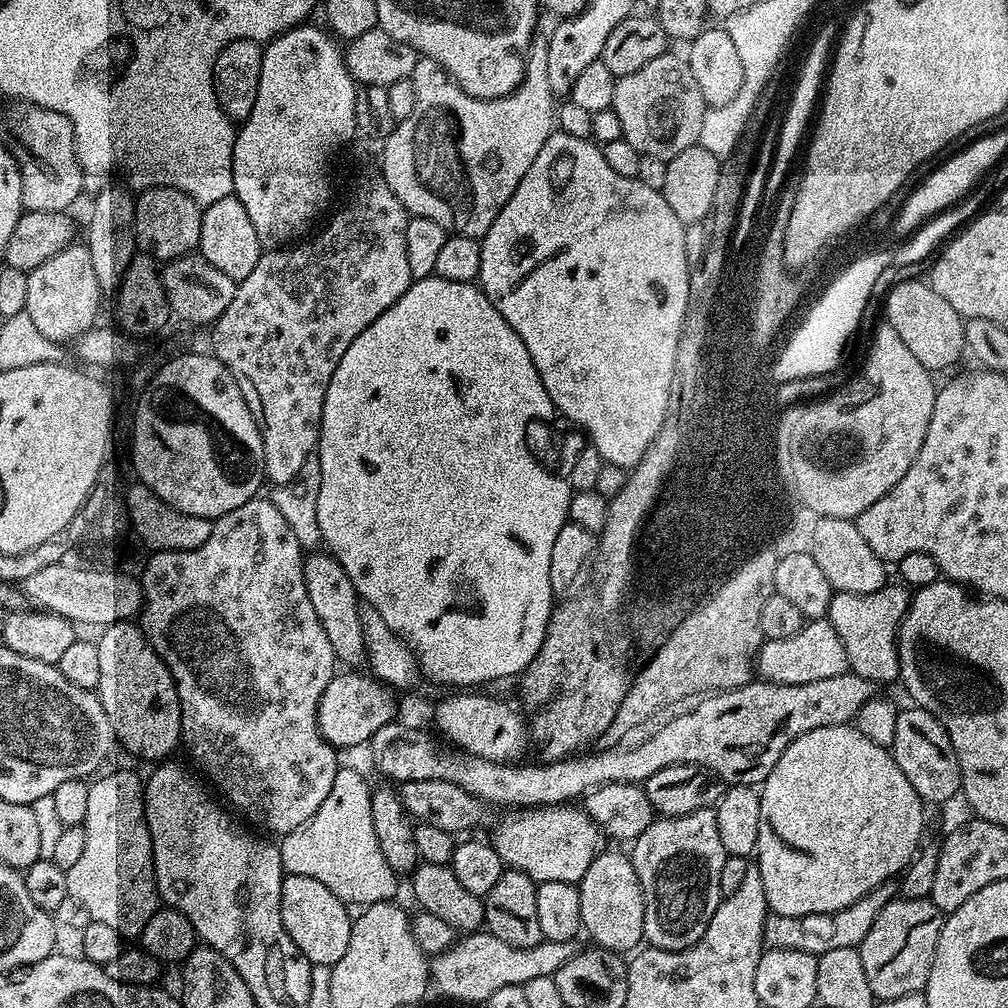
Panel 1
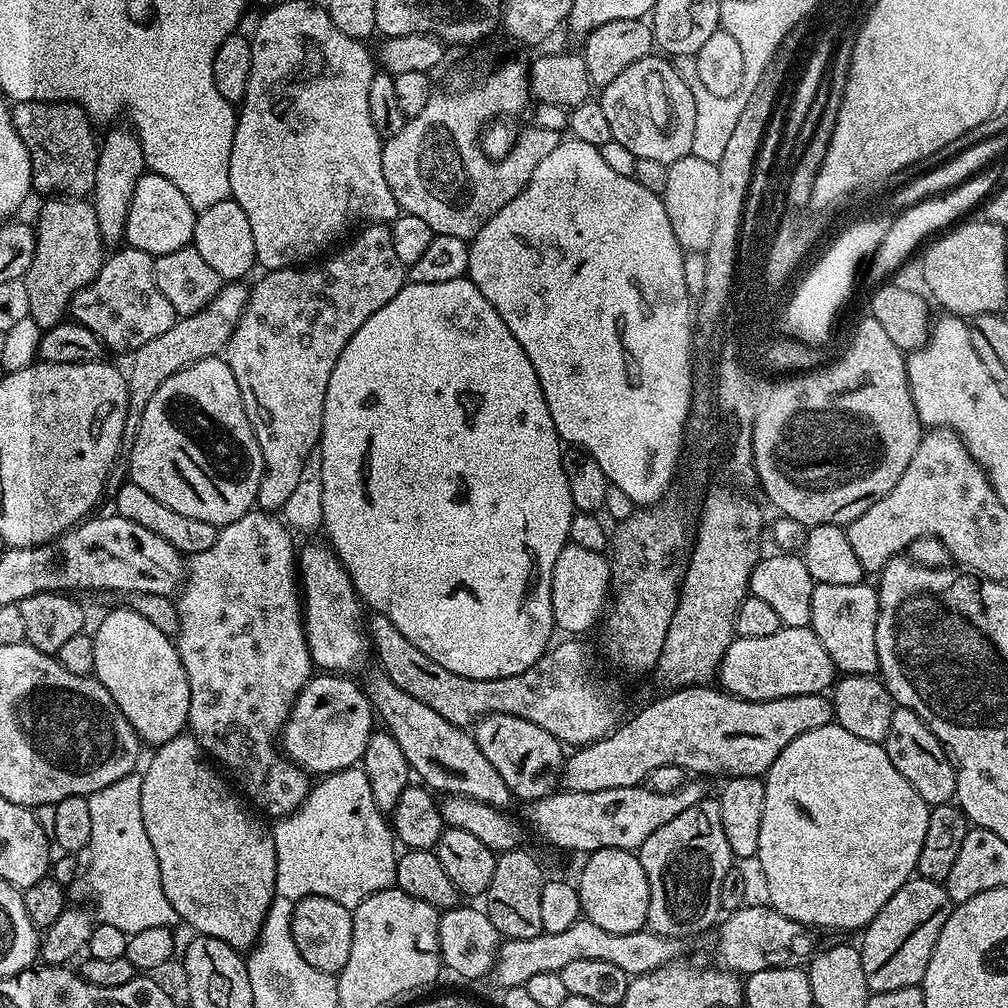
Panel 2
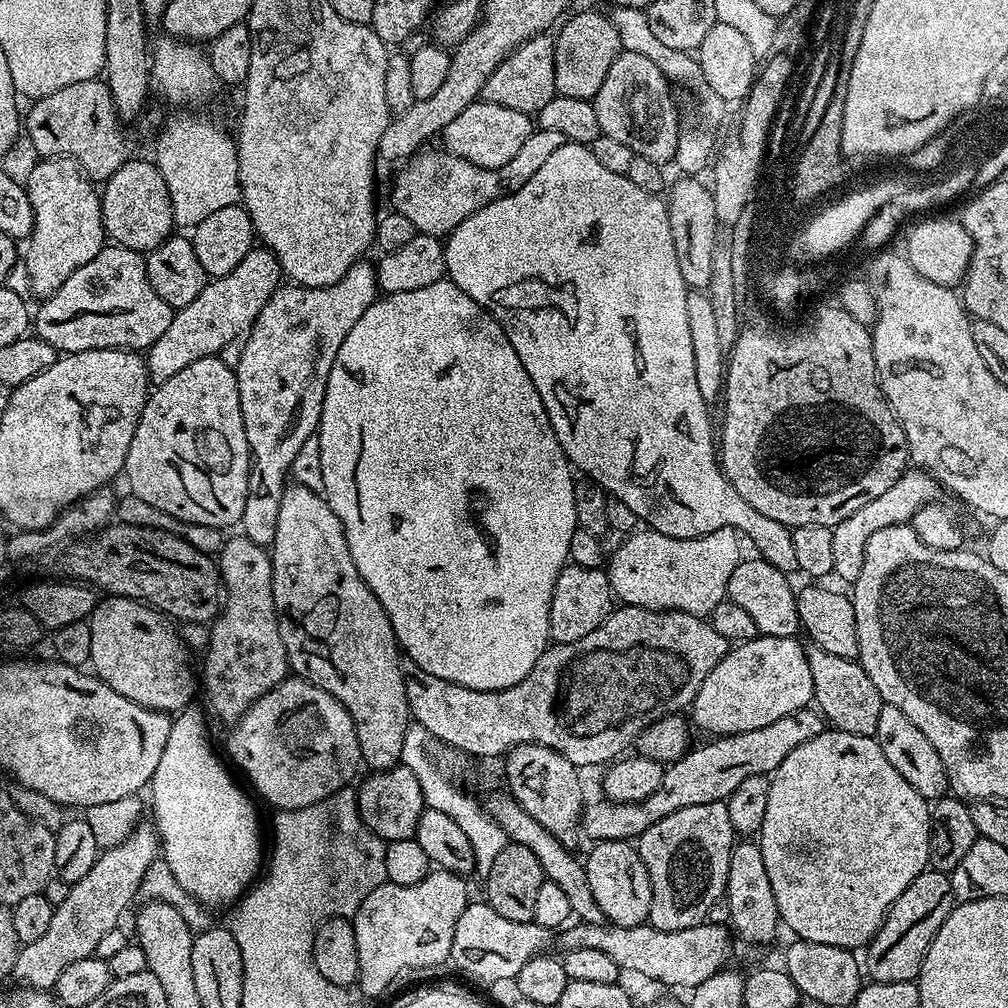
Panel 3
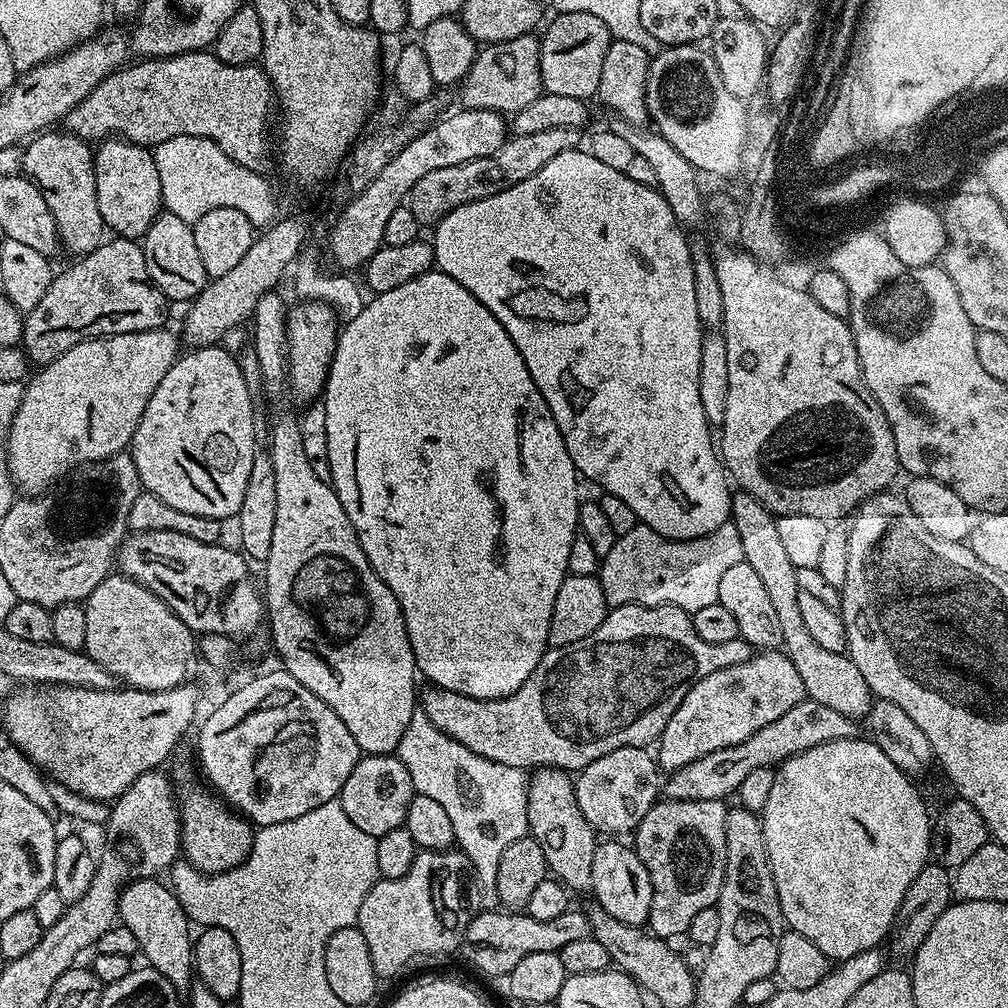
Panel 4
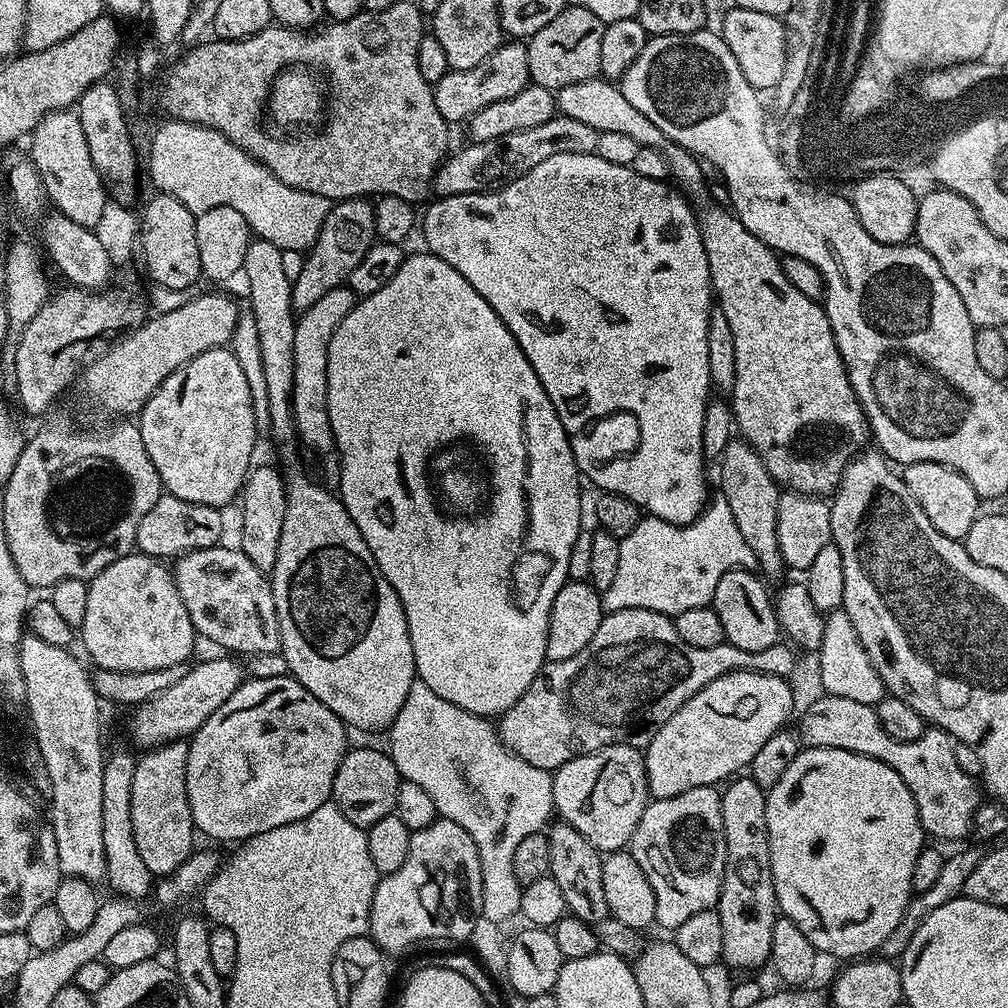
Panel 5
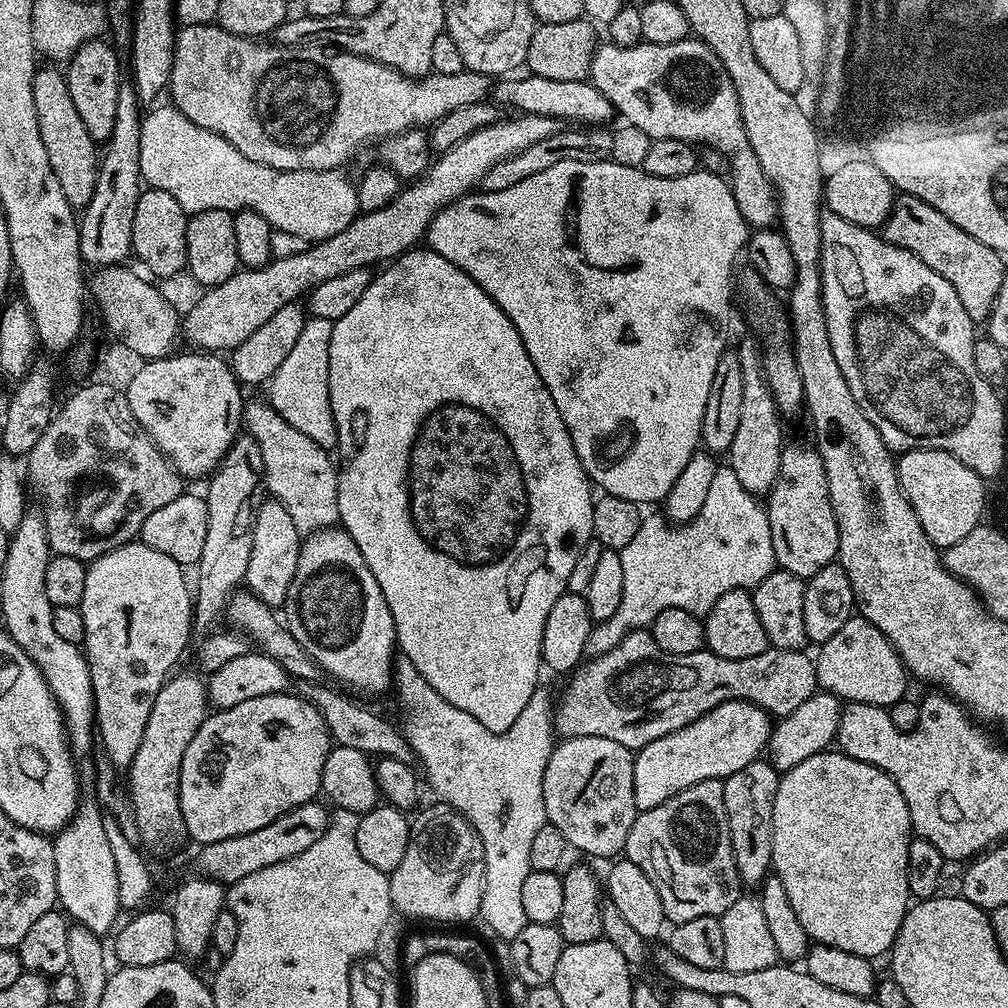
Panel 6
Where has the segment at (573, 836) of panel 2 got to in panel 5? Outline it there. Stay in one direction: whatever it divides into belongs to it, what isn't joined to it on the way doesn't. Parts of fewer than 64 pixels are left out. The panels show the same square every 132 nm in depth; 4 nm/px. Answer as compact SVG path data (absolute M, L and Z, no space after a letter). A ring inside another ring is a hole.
M820 694L800 716L798 739L804 748L850 750L881 760L894 769L902 782L906 782L916 803L920 824L929 837L960 840L964 835L969 835L974 814L982 803L982 792L978 787L977 777L964 773L964 768L952 749L954 741L944 729L928 726L918 738L902 742L886 734L882 722L878 722L878 714L873 705L863 705L852 698Z

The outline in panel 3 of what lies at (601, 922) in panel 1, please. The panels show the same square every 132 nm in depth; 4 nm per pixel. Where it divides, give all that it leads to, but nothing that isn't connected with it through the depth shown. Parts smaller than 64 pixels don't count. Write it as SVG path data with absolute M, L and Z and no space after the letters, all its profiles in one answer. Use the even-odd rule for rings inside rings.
M602 840L591 847L592 853L583 861L586 882L590 882L594 902L598 902L598 910L602 910L605 921L618 928L645 923L650 914L652 887L639 851L626 840Z

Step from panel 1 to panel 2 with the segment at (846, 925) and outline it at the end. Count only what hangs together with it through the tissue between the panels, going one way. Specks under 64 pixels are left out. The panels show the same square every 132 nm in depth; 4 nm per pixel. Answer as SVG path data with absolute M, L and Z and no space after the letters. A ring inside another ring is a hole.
M767 903L751 904L723 917L719 925L720 933L716 936L716 960L720 963L717 965L729 972L751 974L771 968L791 968L794 964L792 955L805 958L813 955L813 933L805 925L786 918L786 914Z

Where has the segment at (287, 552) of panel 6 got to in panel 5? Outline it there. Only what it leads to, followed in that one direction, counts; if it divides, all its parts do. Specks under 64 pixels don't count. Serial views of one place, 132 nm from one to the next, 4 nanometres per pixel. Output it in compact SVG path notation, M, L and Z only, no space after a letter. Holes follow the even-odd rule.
M257 463L249 468L248 477L244 479L244 486L238 496L240 504L240 541L238 547L241 552L258 566L258 570L265 574L271 573L274 562L278 558L278 538L282 538L282 518L286 518L286 502L288 489L285 477L279 476L272 468Z

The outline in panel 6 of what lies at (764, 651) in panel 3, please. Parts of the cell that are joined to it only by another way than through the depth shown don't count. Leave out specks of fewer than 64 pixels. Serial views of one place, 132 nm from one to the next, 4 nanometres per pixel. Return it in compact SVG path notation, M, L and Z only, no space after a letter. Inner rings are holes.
M727 700L714 710L702 714L690 726L682 726L682 730L674 730L674 734L666 734L666 738L658 738L635 753L634 759L634 802L640 812L650 810L666 798L674 798L682 790L694 786L698 782L707 780L723 780L724 777L734 774L734 770L742 770L742 766L750 766L750 762L761 759L767 749L768 739L772 733L773 721L769 713L748 700Z

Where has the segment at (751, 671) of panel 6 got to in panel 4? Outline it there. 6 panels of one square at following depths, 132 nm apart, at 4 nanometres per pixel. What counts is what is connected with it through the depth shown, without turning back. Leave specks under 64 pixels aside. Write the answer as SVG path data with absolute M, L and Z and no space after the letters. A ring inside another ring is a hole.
M623 604L609 611L608 617L582 642L574 642L561 648L549 647L544 657L534 666L534 674L522 682L514 694L497 700L479 700L466 694L454 694L454 690L428 686L419 693L418 704L450 738L462 742L474 754L502 762L502 766L514 766L525 770L538 768L562 768L569 774L579 774L602 754L610 754L619 748L648 748L660 739L670 714L682 706L682 698L702 678L711 672L726 670L746 662L754 654L751 644L745 640L734 642L702 642L694 634L689 613L667 604L666 606L642 606Z

